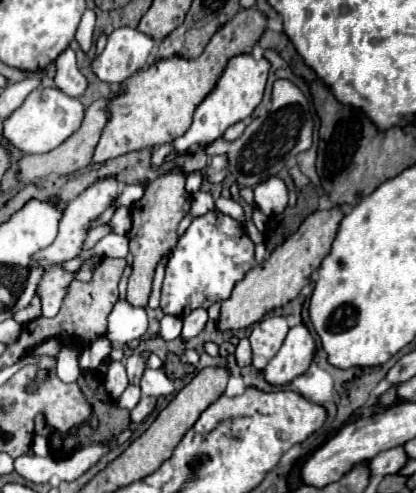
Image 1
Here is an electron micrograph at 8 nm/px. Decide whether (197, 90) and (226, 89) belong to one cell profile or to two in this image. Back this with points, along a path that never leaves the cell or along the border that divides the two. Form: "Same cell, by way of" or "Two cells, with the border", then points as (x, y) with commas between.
Two cells, with the border (175, 140), (182, 137), (188, 131), (193, 123), (193, 116), (198, 105), (216, 88), (218, 79), (226, 70), (228, 63), (234, 57), (254, 54)

